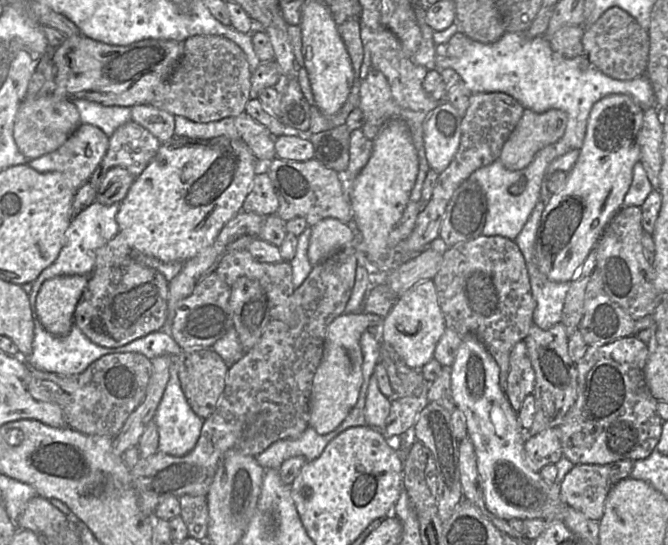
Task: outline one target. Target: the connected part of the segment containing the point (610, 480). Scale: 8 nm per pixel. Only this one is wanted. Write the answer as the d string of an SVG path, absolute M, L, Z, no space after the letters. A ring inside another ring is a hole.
M630 459L619 460L613 463L578 464L575 465L558 485L561 491L562 501L570 507L581 511L588 518L600 521L607 496L611 489L620 481L629 478L633 470L634 461Z

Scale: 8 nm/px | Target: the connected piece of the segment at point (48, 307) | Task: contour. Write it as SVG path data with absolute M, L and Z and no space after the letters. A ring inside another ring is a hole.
M58 276L41 286L36 309L43 327L57 337L67 336L75 321L78 302L88 284L89 276Z

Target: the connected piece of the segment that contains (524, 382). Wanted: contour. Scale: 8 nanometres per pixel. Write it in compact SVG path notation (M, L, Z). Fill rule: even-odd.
M524 340L513 346L509 365L504 393L512 409L518 413L526 396L533 393L535 385L535 373Z

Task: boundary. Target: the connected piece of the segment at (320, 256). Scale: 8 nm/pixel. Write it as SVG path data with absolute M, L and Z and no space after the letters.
M325 218L311 227L308 259L315 266L336 251L354 244L354 233L341 221Z

